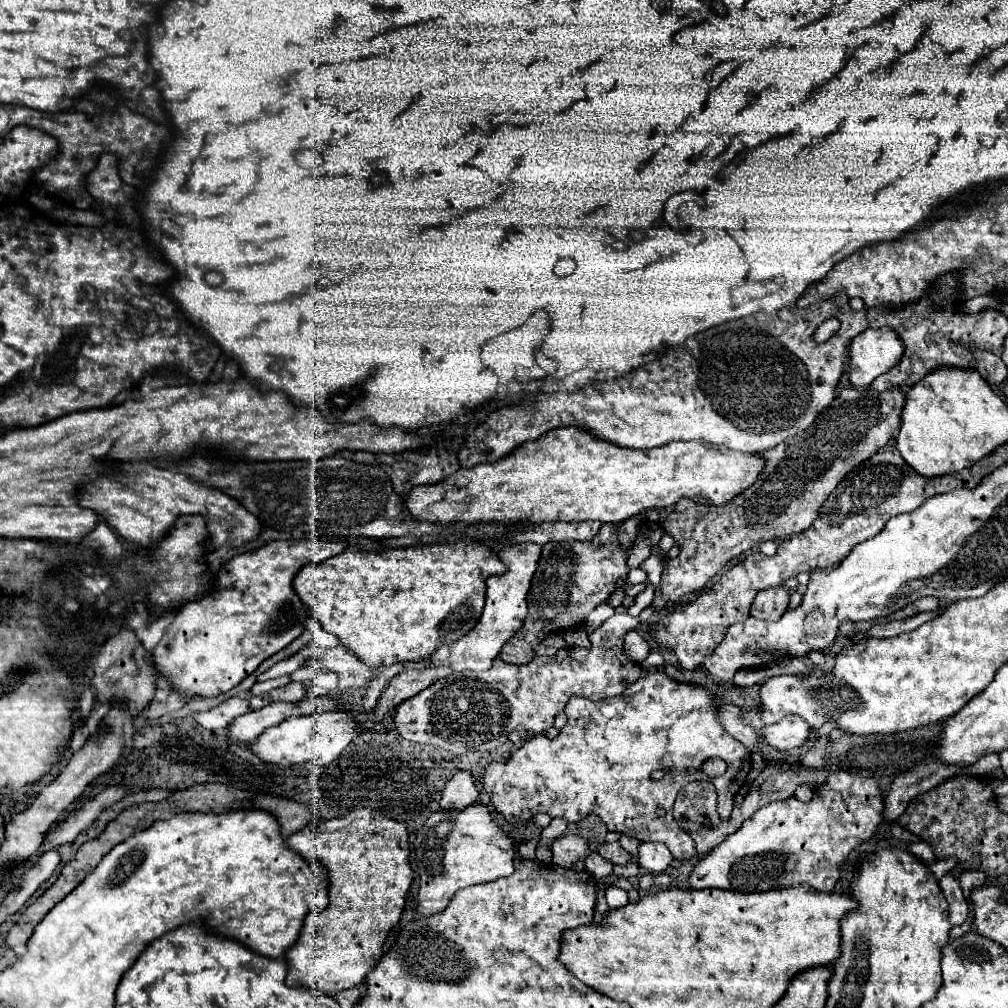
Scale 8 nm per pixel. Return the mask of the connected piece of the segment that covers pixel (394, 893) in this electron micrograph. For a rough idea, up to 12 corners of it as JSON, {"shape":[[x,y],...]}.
{"shape":[[367,807],[286,843],[330,871],[330,905],[286,985],[362,985],[414,879],[406,825]]}

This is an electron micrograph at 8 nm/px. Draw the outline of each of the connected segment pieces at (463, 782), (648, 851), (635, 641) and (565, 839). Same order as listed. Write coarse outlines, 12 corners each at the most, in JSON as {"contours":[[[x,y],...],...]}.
{"contours":[[[456,771],[442,791],[442,809],[476,803],[478,791],[470,771]],[[640,843],[638,863],[664,873],[672,853],[664,843]],[[638,631],[626,635],[626,655],[642,663],[652,651]],[[578,835],[552,843],[554,863],[572,867],[592,851]]]}

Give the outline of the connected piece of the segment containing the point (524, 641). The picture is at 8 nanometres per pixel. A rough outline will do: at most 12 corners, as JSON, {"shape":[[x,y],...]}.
{"shape":[[618,525],[542,547],[530,611],[500,659],[582,625],[630,571]]}

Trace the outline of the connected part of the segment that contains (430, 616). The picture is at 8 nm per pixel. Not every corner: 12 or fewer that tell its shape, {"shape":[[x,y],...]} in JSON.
{"shape":[[480,541],[348,549],[298,571],[368,667],[426,661],[506,567]]}

